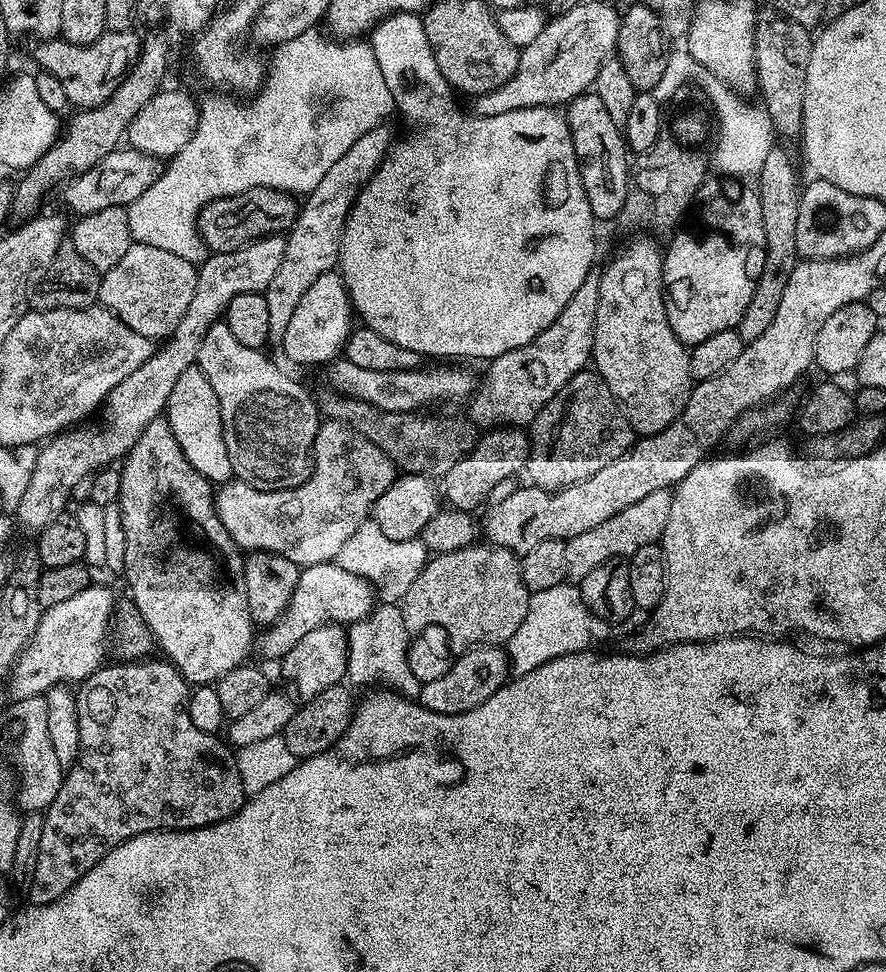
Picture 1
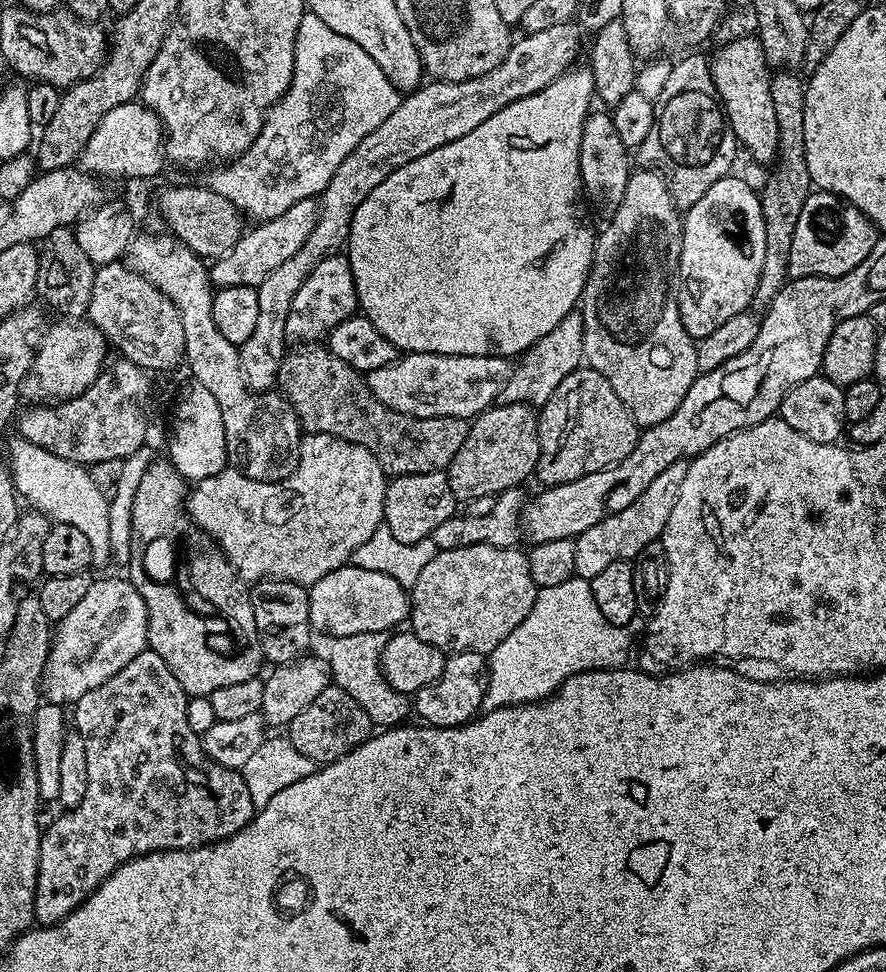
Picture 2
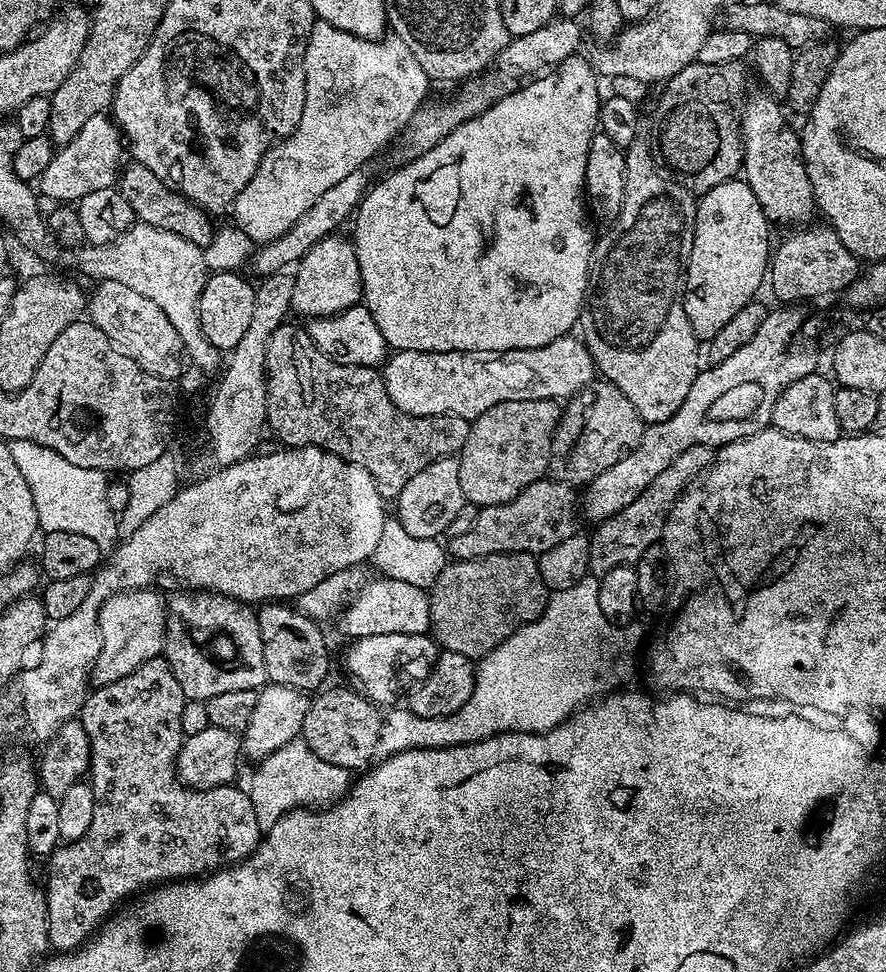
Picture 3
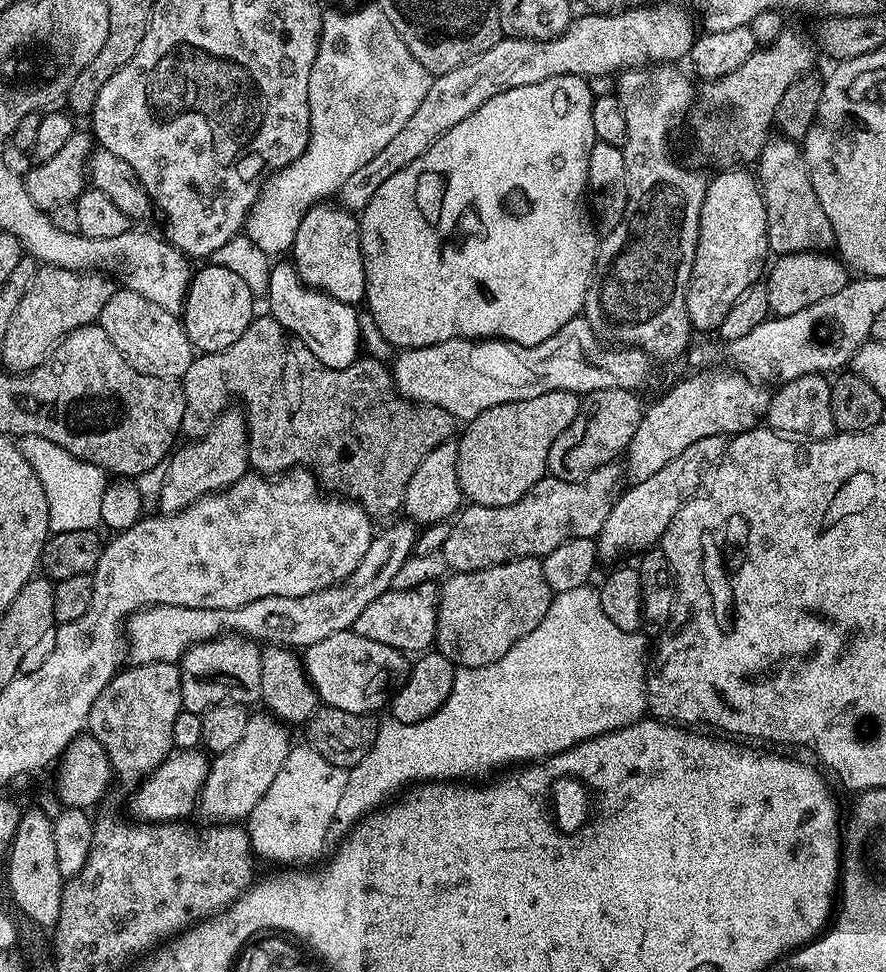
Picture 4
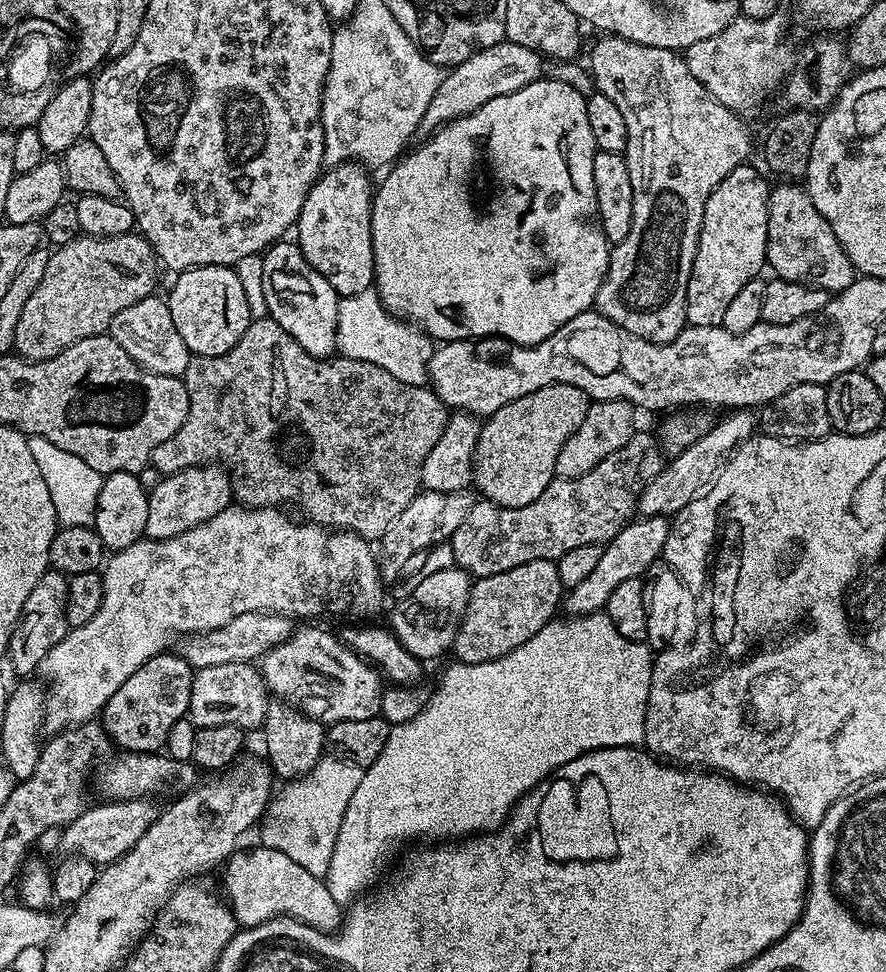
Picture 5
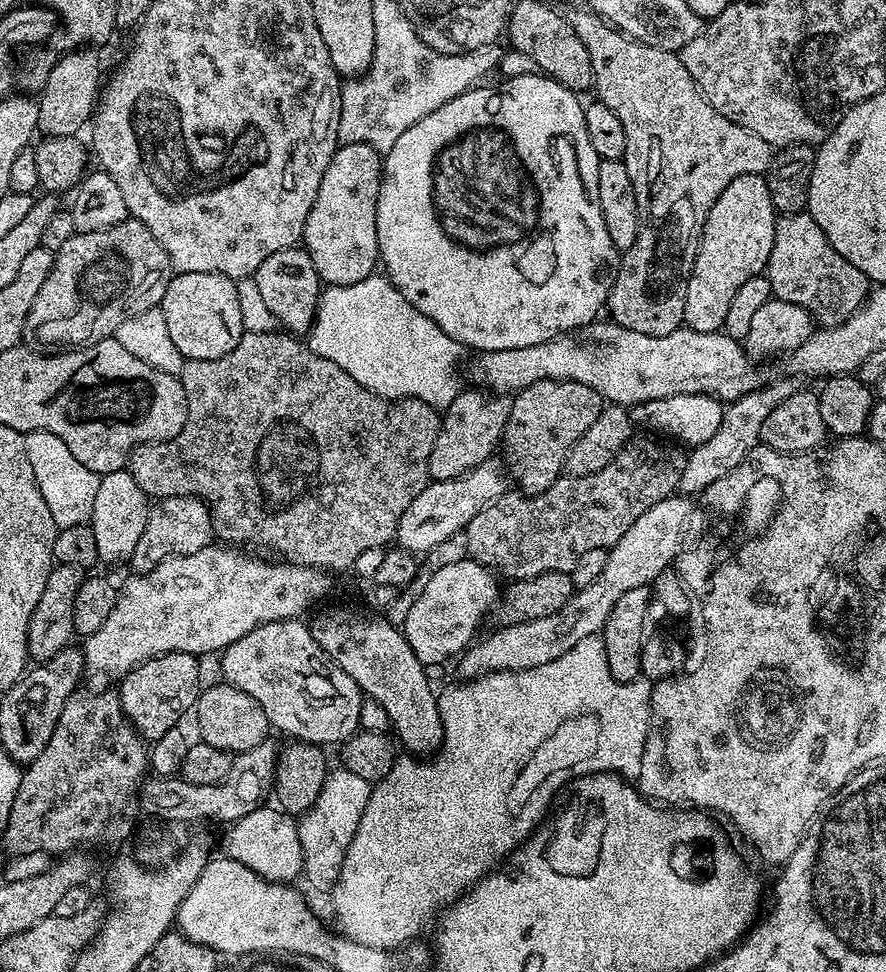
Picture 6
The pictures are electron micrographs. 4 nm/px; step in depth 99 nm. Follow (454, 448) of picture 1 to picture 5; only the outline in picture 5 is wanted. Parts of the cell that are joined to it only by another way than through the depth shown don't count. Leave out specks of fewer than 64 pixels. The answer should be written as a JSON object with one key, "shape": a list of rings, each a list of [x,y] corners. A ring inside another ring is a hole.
{"shape":[[[256,318],[249,324],[248,328],[242,334],[242,338],[233,348],[226,354],[221,356],[198,356],[193,355],[192,361],[186,366],[182,377],[186,386],[186,394],[188,395],[188,413],[186,414],[186,422],[182,422],[182,426],[178,426],[178,430],[174,434],[170,434],[170,438],[166,438],[166,442],[162,442],[158,446],[154,446],[154,454],[150,461],[151,467],[156,468],[160,472],[161,477],[174,474],[178,470],[186,470],[193,464],[214,464],[223,466],[228,475],[232,477],[232,495],[241,505],[250,508],[271,508],[273,506],[288,506],[284,504],[297,504],[302,511],[305,512],[307,519],[313,524],[319,524],[329,530],[343,530],[346,532],[354,532],[358,536],[365,538],[383,537],[386,526],[390,526],[390,522],[394,522],[394,518],[398,518],[398,514],[402,514],[402,510],[406,510],[406,506],[410,506],[410,502],[421,491],[422,485],[422,462],[426,462],[426,454],[430,454],[430,450],[434,450],[434,442],[438,442],[438,438],[442,438],[442,430],[446,430],[446,422],[450,415],[450,409],[447,404],[443,404],[436,397],[436,393],[431,387],[424,384],[407,384],[406,382],[398,382],[398,378],[394,378],[394,374],[386,374],[386,370],[382,370],[380,366],[374,366],[370,362],[362,362],[361,360],[351,360],[348,356],[337,355],[335,358],[321,358],[319,356],[311,356],[306,350],[302,350],[302,346],[298,346],[298,342],[294,342],[294,338],[290,338],[290,334],[286,334],[286,330],[282,330],[282,326],[278,326],[278,322],[274,322],[270,318]]]}

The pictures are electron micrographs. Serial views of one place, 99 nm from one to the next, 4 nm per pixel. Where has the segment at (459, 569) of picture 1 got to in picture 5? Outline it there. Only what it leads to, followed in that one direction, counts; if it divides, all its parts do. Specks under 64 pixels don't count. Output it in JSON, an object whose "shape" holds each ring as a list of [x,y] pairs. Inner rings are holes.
{"shape":[[[554,560],[526,562],[522,566],[514,566],[514,570],[502,570],[502,574],[490,574],[473,579],[464,617],[460,619],[460,625],[450,649],[451,655],[456,655],[453,657],[461,664],[477,664],[497,660],[510,654],[518,646],[534,638],[534,634],[538,634],[538,630],[542,630],[542,626],[546,626],[549,620],[557,615],[565,592],[564,584],[558,578]]]}

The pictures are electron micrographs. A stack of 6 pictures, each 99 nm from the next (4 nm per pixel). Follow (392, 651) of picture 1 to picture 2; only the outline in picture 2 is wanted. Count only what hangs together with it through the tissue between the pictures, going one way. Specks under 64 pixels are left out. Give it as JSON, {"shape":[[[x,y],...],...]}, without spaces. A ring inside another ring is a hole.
{"shape":[[[384,632],[350,634],[335,637],[330,643],[330,654],[326,659],[333,685],[348,694],[366,710],[372,724],[378,728],[397,727],[411,715],[413,699],[405,692],[395,691],[383,677],[381,656],[389,635]]]}

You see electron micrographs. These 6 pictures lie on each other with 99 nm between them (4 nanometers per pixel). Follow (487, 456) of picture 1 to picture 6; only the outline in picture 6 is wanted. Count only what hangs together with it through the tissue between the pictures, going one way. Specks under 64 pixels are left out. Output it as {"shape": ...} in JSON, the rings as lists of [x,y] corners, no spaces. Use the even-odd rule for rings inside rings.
{"shape":[[[539,380],[515,393],[511,401],[510,418],[504,427],[502,441],[502,453],[504,452],[505,460],[503,463],[506,465],[507,475],[511,479],[512,476],[516,479],[515,487],[519,491],[525,494],[541,492],[549,488],[565,471],[568,455],[574,442],[578,442],[578,438],[582,438],[582,434],[590,430],[594,418],[602,414],[606,401],[598,394],[598,390],[590,390],[590,386],[582,382],[570,382],[569,380]]]}

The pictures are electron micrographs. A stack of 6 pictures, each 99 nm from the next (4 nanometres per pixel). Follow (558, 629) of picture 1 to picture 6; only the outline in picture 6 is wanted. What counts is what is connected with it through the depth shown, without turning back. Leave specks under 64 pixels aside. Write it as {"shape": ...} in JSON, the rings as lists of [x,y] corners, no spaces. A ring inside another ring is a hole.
{"shape":[[[603,635],[582,638],[578,646],[566,650],[566,654],[562,654],[560,658],[554,658],[552,662],[546,662],[537,668],[517,672],[487,672],[484,676],[477,676],[475,680],[456,683],[460,684],[450,685],[444,693],[441,691],[436,701],[444,727],[444,740],[438,751],[431,758],[417,758],[412,754],[397,755],[386,778],[372,784],[366,810],[362,810],[358,830],[342,862],[342,874],[338,874],[338,882],[331,890],[332,908],[340,919],[343,935],[367,948],[391,952],[415,941],[419,937],[416,935],[431,922],[432,916],[433,920],[439,917],[449,904],[461,894],[467,893],[476,881],[488,875],[501,861],[511,857],[512,853],[545,823],[549,815],[548,807],[551,806],[552,799],[559,794],[563,784],[571,785],[577,778],[588,776],[592,772],[615,772],[625,778],[636,778],[642,770],[642,750],[646,750],[646,734],[650,726],[653,681],[647,678],[615,680],[606,662]]]}

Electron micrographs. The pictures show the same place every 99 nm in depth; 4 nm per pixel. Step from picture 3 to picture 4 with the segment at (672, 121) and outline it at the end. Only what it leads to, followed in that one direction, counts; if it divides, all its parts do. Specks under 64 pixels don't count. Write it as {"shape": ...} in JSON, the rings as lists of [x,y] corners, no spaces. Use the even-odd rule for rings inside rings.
{"shape":[[[788,26],[778,34],[773,44],[752,52],[738,70],[701,83],[690,109],[693,158],[700,164],[717,164],[715,167],[720,170],[755,165],[768,145],[778,102],[782,102],[786,86],[800,76],[809,75],[816,56],[818,52],[813,37]]]}

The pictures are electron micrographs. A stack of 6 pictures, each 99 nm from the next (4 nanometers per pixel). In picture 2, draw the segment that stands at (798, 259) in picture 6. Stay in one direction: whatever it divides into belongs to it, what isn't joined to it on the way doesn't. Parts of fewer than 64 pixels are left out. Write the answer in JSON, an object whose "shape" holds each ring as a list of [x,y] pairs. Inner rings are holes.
{"shape":[[[750,35],[731,44],[720,44],[717,49],[710,56],[712,81],[732,133],[743,151],[745,148],[758,163],[771,165],[778,150],[778,118],[774,114],[774,102],[770,102],[772,72],[764,48],[755,35]]]}

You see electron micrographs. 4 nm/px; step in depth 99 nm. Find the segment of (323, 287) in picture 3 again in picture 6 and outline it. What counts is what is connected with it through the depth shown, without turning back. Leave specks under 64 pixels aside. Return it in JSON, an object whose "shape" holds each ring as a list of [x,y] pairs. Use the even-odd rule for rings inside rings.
{"shape":[[[340,144],[330,158],[330,166],[326,166],[326,174],[322,174],[322,186],[318,186],[318,198],[314,198],[314,206],[310,206],[310,218],[306,218],[302,241],[304,251],[310,254],[314,270],[325,285],[350,286],[377,271],[380,251],[376,233],[376,207],[381,175],[382,153],[369,144]]]}

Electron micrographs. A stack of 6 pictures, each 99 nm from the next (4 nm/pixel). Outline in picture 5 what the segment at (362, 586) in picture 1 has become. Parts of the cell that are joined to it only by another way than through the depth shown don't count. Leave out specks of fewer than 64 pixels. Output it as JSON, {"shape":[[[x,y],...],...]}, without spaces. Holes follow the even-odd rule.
{"shape":[[[455,566],[446,570],[438,570],[438,574],[430,574],[430,578],[420,578],[418,587],[410,598],[395,601],[392,608],[392,624],[390,630],[402,642],[402,646],[410,654],[414,654],[421,662],[432,660],[435,656],[447,653],[451,649],[468,595],[472,589],[472,580],[467,572]]]}

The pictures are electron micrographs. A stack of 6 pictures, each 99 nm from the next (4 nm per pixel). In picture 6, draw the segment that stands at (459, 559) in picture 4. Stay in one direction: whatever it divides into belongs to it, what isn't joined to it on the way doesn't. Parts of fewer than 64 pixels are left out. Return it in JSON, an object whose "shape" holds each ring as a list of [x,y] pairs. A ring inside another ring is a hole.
{"shape":[[[633,438],[625,448],[618,450],[611,462],[598,470],[598,474],[562,474],[546,490],[531,494],[519,490],[505,491],[504,495],[490,502],[486,510],[470,518],[464,529],[469,557],[501,577],[508,576],[509,581],[534,578],[547,572],[571,574],[582,554],[599,548],[613,548],[618,538],[622,538],[622,534],[626,534],[626,530],[630,530],[630,526],[634,526],[634,522],[638,522],[638,518],[642,518],[642,514],[646,514],[650,506],[662,502],[679,489],[682,470],[686,470],[688,457],[683,447],[672,442],[664,443],[668,444]]]}

